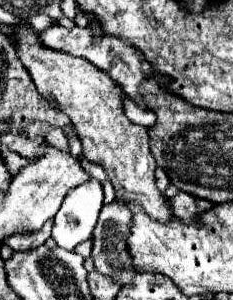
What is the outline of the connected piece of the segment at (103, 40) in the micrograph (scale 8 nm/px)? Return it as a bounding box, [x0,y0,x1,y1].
[39,24,151,104]

